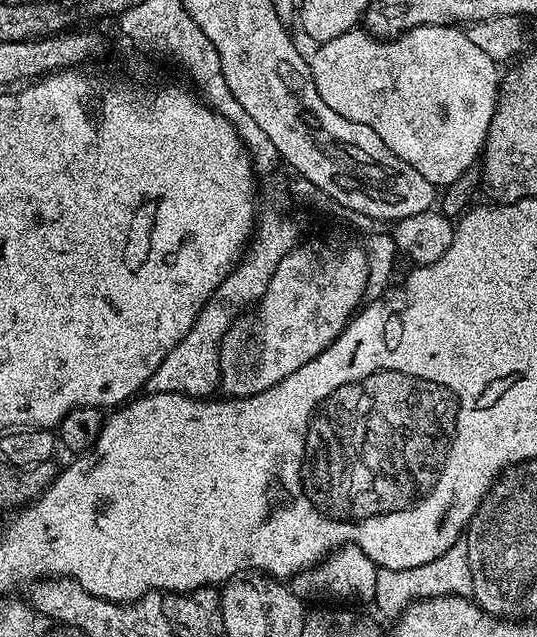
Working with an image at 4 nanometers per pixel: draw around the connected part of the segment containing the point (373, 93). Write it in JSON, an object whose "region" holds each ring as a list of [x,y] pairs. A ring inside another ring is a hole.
{"region":[[[428,24],[422,28],[412,28],[411,31],[402,32],[400,36],[388,40],[379,40],[364,30],[354,30],[343,33],[339,38],[331,38],[318,43],[316,48],[317,53],[309,60],[309,69],[315,82],[315,90],[319,90],[319,98],[323,98],[323,102],[327,102],[327,106],[331,106],[331,110],[343,114],[343,118],[351,118],[351,122],[363,122],[363,126],[371,126],[371,130],[375,130],[375,134],[379,134],[379,138],[383,138],[383,142],[387,142],[387,150],[391,150],[396,156],[403,158],[403,162],[407,162],[407,166],[415,166],[415,170],[419,170],[419,174],[423,174],[423,178],[427,178],[427,182],[431,182],[435,186],[447,186],[478,163],[485,147],[485,135],[491,126],[493,111],[497,109],[499,72],[497,76],[498,65],[487,54],[483,54],[483,50],[479,50],[479,46],[475,46],[475,42],[471,42],[471,38],[460,27]]]}

